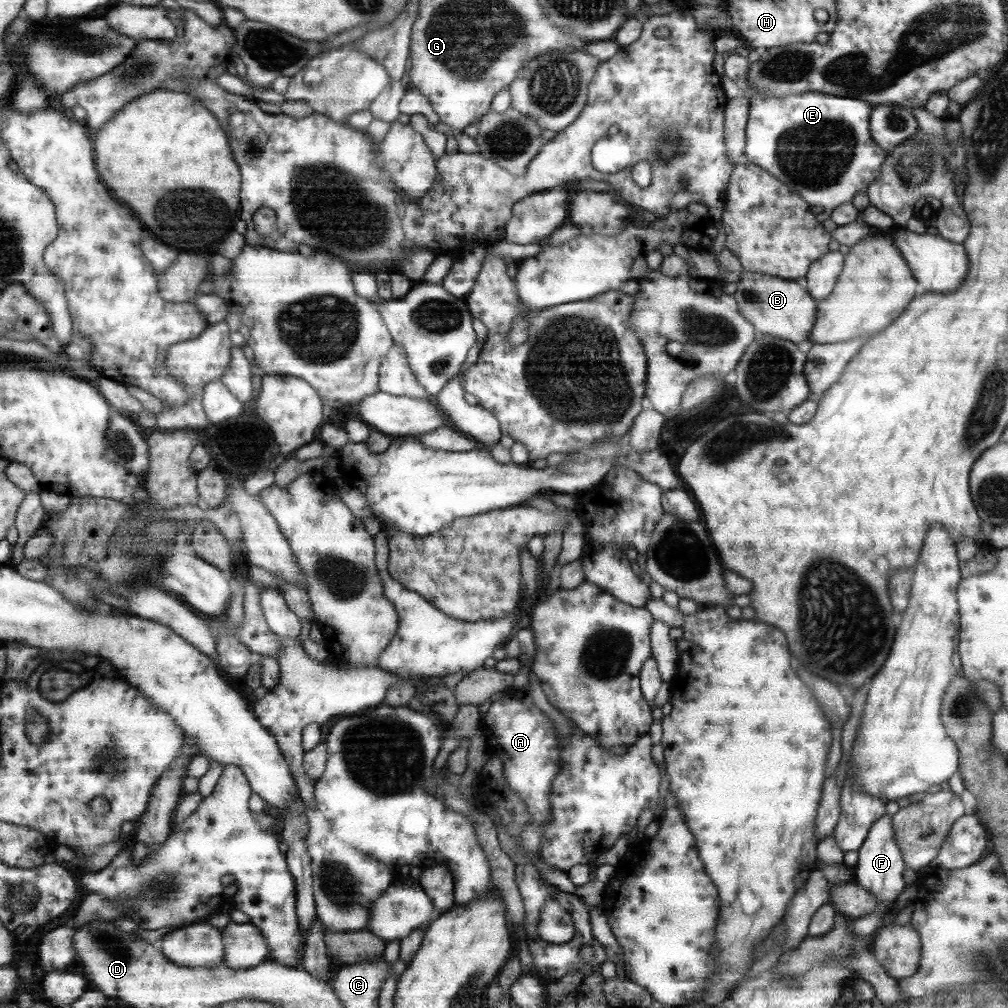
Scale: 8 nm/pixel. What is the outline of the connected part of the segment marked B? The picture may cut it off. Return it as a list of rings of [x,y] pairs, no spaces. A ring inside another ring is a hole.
[[[742,272],[739,279],[737,282],[738,289],[733,294],[733,297],[738,299],[740,314],[743,314],[743,317],[755,326],[756,333],[778,336],[778,338],[799,343],[801,347],[807,347],[807,338],[816,318],[816,300],[810,296],[803,282],[783,280],[755,272]]]

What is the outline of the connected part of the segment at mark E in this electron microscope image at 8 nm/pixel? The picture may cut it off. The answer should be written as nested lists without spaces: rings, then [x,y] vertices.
[[[754,93],[748,97],[749,102],[749,119],[746,127],[746,147],[745,147],[745,158],[756,166],[761,166],[764,170],[775,175],[777,179],[787,183],[789,187],[797,195],[801,195],[813,208],[817,208],[819,214],[818,219],[820,222],[831,218],[832,211],[840,205],[847,202],[852,202],[855,198],[855,194],[860,191],[865,191],[875,181],[876,177],[879,177],[881,166],[883,164],[884,157],[887,156],[887,152],[883,150],[875,140],[872,139],[871,127],[870,127],[870,116],[872,110],[872,104],[866,102],[864,99],[857,98],[844,98],[843,96],[828,96],[828,94],[789,94],[788,96],[781,96],[776,98],[769,94]]]

